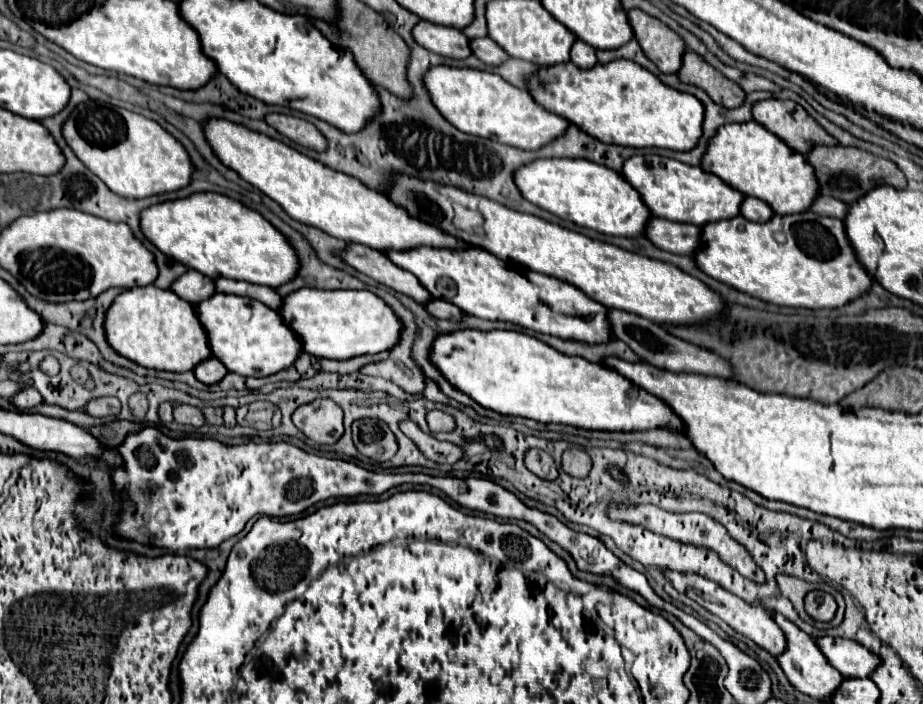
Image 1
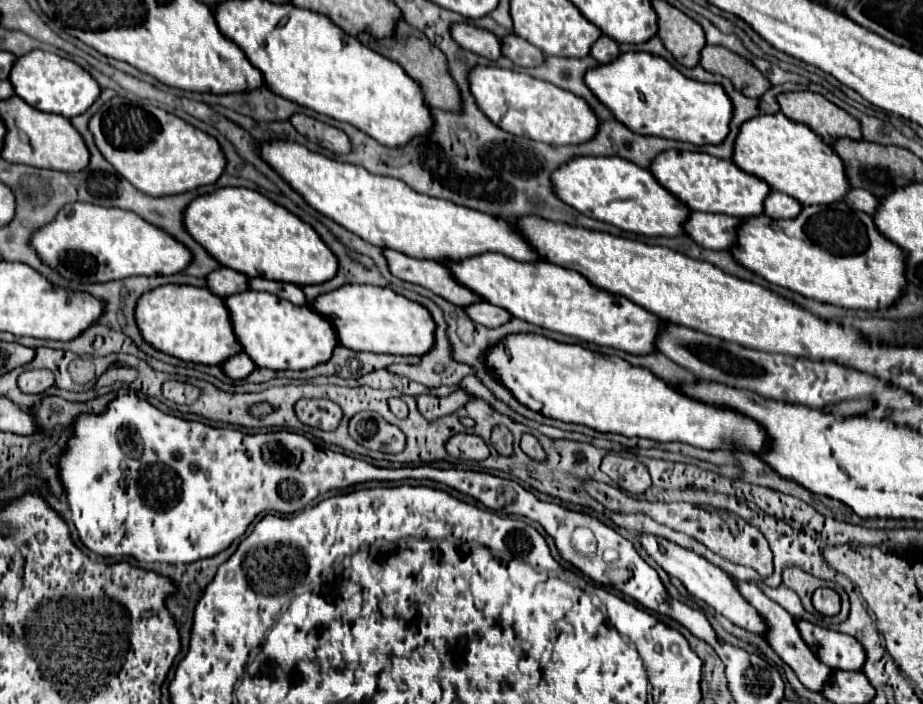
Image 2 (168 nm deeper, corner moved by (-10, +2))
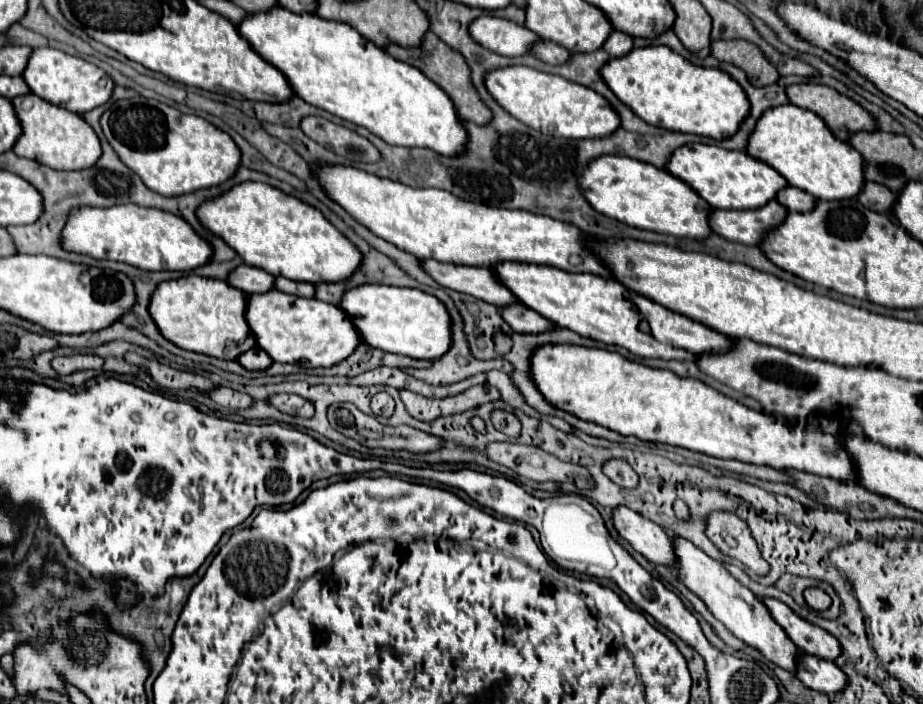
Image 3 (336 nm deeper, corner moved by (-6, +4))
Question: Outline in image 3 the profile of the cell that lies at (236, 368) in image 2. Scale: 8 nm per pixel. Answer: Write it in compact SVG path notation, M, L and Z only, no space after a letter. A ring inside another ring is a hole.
M252 348L252 350L244 352L244 354L238 358L238 362L240 362L246 370L266 370L266 368L272 364L270 356L268 356L266 352L262 352L262 348Z

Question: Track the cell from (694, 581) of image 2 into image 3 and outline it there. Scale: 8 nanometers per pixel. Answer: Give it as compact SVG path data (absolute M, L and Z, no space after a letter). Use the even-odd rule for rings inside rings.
M618 506L612 508L612 522L616 532L630 542L630 546L640 552L646 560L652 564L664 564L674 566L674 554L672 554L672 538L652 520L646 520L638 512Z

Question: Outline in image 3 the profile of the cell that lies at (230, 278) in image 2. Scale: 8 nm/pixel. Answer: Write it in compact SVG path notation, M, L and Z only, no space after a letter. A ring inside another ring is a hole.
M242 264L238 266L228 282L234 286L234 288L240 288L248 294L260 294L260 292L270 292L274 290L274 276L270 276L266 270L262 268L254 268L254 266L248 266L248 264Z

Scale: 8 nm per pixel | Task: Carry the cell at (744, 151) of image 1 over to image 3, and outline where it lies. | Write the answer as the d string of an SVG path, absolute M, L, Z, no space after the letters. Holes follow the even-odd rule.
M784 104L762 114L748 140L748 154L778 170L792 186L798 186L818 200L856 198L862 190L862 156L848 142L838 140L826 122L804 108Z

